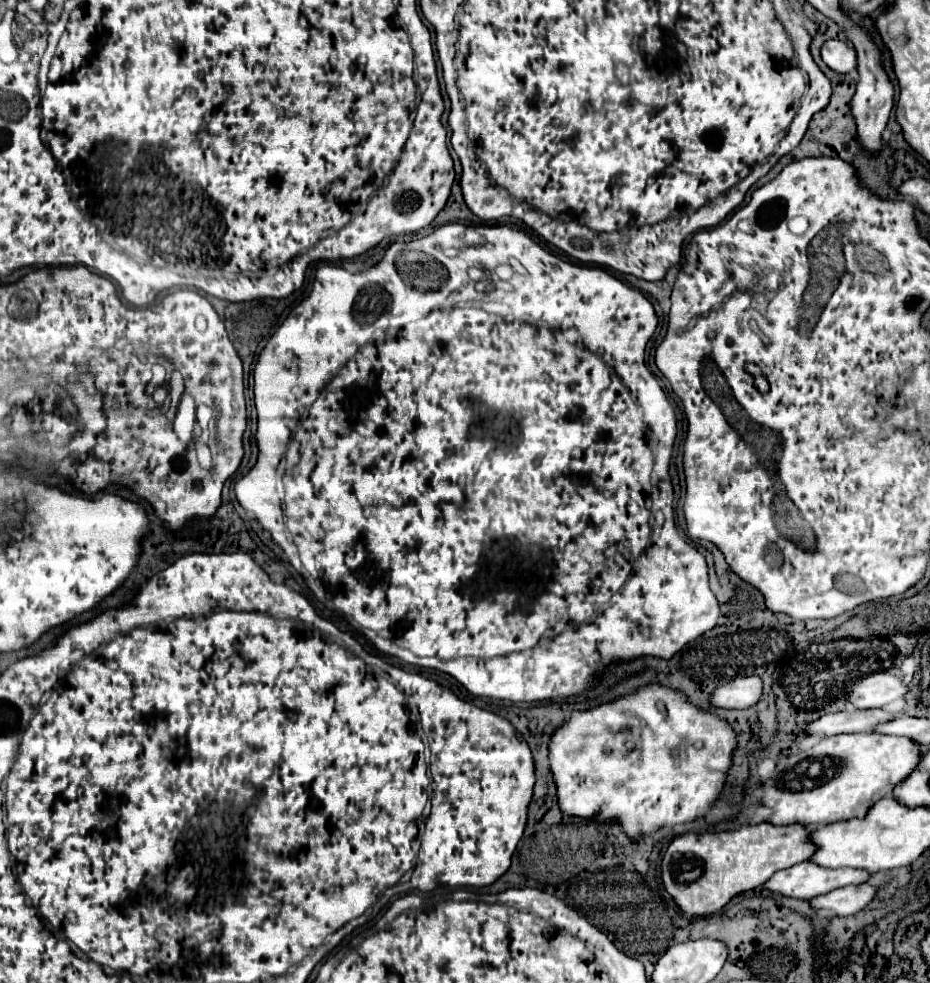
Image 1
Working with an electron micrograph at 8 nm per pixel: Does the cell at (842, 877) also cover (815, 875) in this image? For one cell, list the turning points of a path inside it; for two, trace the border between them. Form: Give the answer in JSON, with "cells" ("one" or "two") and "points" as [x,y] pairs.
{"cells":"one","points":[[841,876]]}

